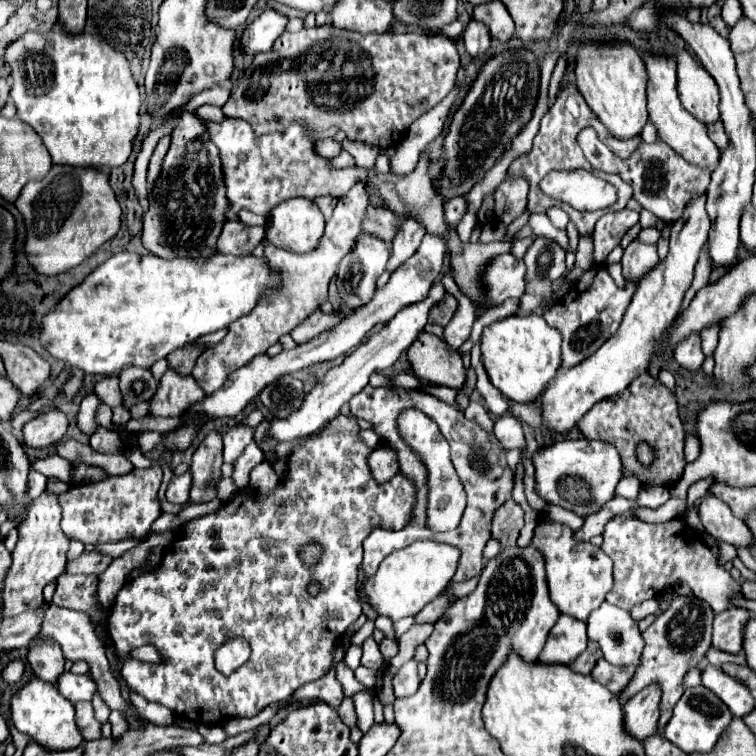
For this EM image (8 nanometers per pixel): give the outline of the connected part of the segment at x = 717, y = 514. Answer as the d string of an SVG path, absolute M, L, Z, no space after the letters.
M712 494L704 496L698 506L698 512L700 512L700 520L706 532L712 534L714 538L724 540L734 546L754 544L750 528L740 518L736 518L732 510L728 508L728 504L724 504L720 498Z

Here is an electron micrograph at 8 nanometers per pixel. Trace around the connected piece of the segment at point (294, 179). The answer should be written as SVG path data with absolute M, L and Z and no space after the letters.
M224 118L220 124L208 122L210 140L220 150L224 178L226 178L226 196L230 200L228 220L238 218L238 210L248 208L256 214L270 214L274 204L282 204L290 198L308 198L316 196L344 196L350 190L350 182L356 184L366 178L368 170L364 168L346 168L336 170L328 164L326 158L314 152L314 138L308 138L308 128L300 124L288 126L284 132L256 136L244 120Z

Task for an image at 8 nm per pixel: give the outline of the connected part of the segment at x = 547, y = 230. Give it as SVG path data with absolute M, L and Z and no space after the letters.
M532 214L530 222L528 222L534 230L534 236L544 236L544 238L554 238L558 240L558 244L566 251L569 251L568 236L566 236L566 230L560 230L556 228L550 218L546 214Z

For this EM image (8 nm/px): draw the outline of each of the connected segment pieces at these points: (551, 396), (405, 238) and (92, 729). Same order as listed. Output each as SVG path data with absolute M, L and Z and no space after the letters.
M702 194L696 200L688 202L688 208L684 208L680 220L672 222L670 252L666 260L660 262L652 272L648 272L640 282L618 332L604 346L600 346L588 360L576 364L576 368L560 370L556 380L542 394L540 406L542 420L550 430L560 434L568 432L570 428L576 426L576 420L580 420L580 416L588 412L588 408L592 408L596 402L608 396L622 392L636 376L646 372L656 344L664 338L668 324L672 324L672 320L678 316L682 298L692 284L700 248L708 240L708 224L710 220L708 214L704 212Z
M404 218L400 232L392 242L392 254L386 270L394 272L398 266L402 266L418 250L422 238L424 238L424 226L420 226L412 218Z
M78 702L76 704L76 724L78 724L84 740L98 740L100 738L100 722L94 718L92 702Z

